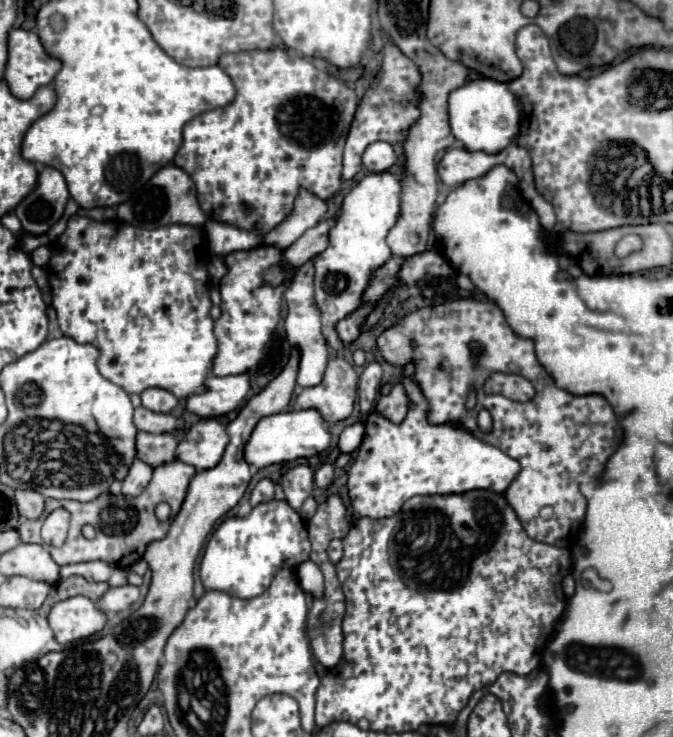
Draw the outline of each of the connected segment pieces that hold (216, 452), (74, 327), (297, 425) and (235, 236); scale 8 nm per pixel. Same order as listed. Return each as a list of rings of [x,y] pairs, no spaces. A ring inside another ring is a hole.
[[[200,420],[184,432],[178,442],[176,456],[182,462],[192,464],[196,470],[206,470],[220,462],[226,444],[228,434],[218,420]]]
[[[72,216],[68,220],[66,230],[60,234],[60,238],[54,244],[54,252],[50,258],[50,288],[52,288],[52,306],[58,314],[58,324],[60,330],[66,336],[72,336],[76,342],[90,342],[100,350],[98,356],[98,370],[100,374],[110,380],[112,384],[120,386],[128,394],[140,394],[148,388],[164,388],[172,392],[178,398],[188,398],[190,394],[202,392],[204,390],[204,380],[210,374],[212,360],[216,356],[216,342],[214,342],[214,332],[212,332],[212,316],[210,316],[210,292],[208,292],[208,270],[206,270],[206,260],[208,252],[204,246],[204,236],[202,228],[198,226],[184,226],[184,224],[168,224],[160,226],[154,230],[146,228],[136,228],[130,224],[120,224],[120,222],[96,222],[86,216]]]
[[[290,410],[272,416],[264,416],[252,430],[246,446],[244,460],[254,468],[264,468],[270,464],[292,462],[296,458],[310,458],[324,452],[330,446],[328,428],[316,410]]]
[[[208,220],[204,224],[204,232],[208,250],[216,256],[226,256],[238,250],[252,250],[262,242],[262,238],[254,232],[232,228],[230,224],[220,224],[216,220]]]

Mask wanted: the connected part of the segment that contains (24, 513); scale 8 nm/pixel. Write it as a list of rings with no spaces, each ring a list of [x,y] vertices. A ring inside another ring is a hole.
[[[16,490],[16,508],[22,518],[38,520],[44,510],[44,496],[36,490]]]

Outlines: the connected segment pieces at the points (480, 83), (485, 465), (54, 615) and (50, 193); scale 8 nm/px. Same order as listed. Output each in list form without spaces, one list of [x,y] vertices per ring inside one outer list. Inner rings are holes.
[[[482,78],[482,80],[466,82],[464,86],[456,88],[448,100],[448,114],[450,114],[450,128],[452,128],[454,138],[460,144],[464,144],[468,152],[498,154],[504,148],[508,148],[508,144],[514,142],[518,136],[518,122],[520,122],[518,100],[512,92],[508,92],[506,84],[496,82],[496,80]],[[500,116],[506,116],[508,120],[506,128],[496,126],[496,120]]]
[[[406,366],[404,374],[408,374],[408,382],[404,384],[406,396],[410,400],[410,410],[404,418],[404,422],[394,424],[386,416],[378,412],[370,412],[366,418],[366,434],[362,440],[362,446],[358,450],[358,456],[354,464],[348,470],[348,498],[352,504],[352,526],[368,516],[368,518],[388,518],[400,512],[402,504],[410,500],[412,496],[434,496],[434,494],[464,494],[470,490],[490,490],[502,494],[508,484],[514,480],[514,476],[520,470],[520,464],[512,460],[508,454],[504,454],[500,448],[490,446],[480,442],[476,436],[464,432],[464,430],[454,430],[450,426],[430,426],[426,422],[426,410],[428,404],[418,388],[418,384],[412,380],[412,366]]]
[[[72,596],[56,602],[48,612],[48,624],[60,644],[92,636],[104,628],[104,622],[106,614],[94,608],[94,602],[86,596]]]
[[[42,168],[34,190],[14,208],[22,222],[22,230],[32,236],[46,234],[64,214],[68,188],[64,176],[56,168]]]

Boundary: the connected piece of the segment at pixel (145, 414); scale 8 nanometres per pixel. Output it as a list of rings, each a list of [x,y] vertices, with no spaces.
[[[138,406],[134,410],[134,424],[138,430],[144,432],[154,432],[154,434],[164,434],[164,432],[176,432],[178,428],[182,428],[182,420],[174,418],[170,414],[158,414],[158,412],[150,412],[142,406]]]

